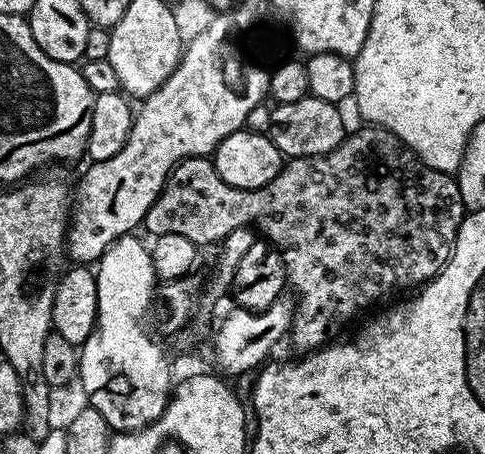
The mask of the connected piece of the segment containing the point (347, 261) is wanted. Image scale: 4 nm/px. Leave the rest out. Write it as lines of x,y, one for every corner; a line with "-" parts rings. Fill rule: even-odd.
365,124
364,129
357,133
349,132
342,142
334,151
330,151
324,157
294,157
291,158
281,168
280,174
268,185
263,185
261,189
239,189
230,187
222,175
218,175
215,160
205,157
186,158
172,169
164,189
157,197
157,201
146,211
143,228
148,228
152,232
153,238
162,235
183,235
184,238
190,239
198,247
204,245
215,246
226,239
232,231
237,230
243,225
251,226
256,221
264,221
263,236
278,250
280,258
284,260
284,271
286,274
287,284
294,294
294,312
292,314
292,328
290,330
290,341
293,341
300,351
315,351
331,342
332,337
339,331
343,325
348,325
363,309
368,309
371,305
379,303
383,297
391,295
395,289
412,289
419,290
420,286
427,281
433,281
441,271
446,267
450,255
454,251
456,236
460,230
460,224
463,223
466,216
466,210
463,205
462,195
459,194
459,183
457,178
451,173
443,173
434,167
430,167
426,162
420,159
413,149
408,149
400,142
394,134
378,125

